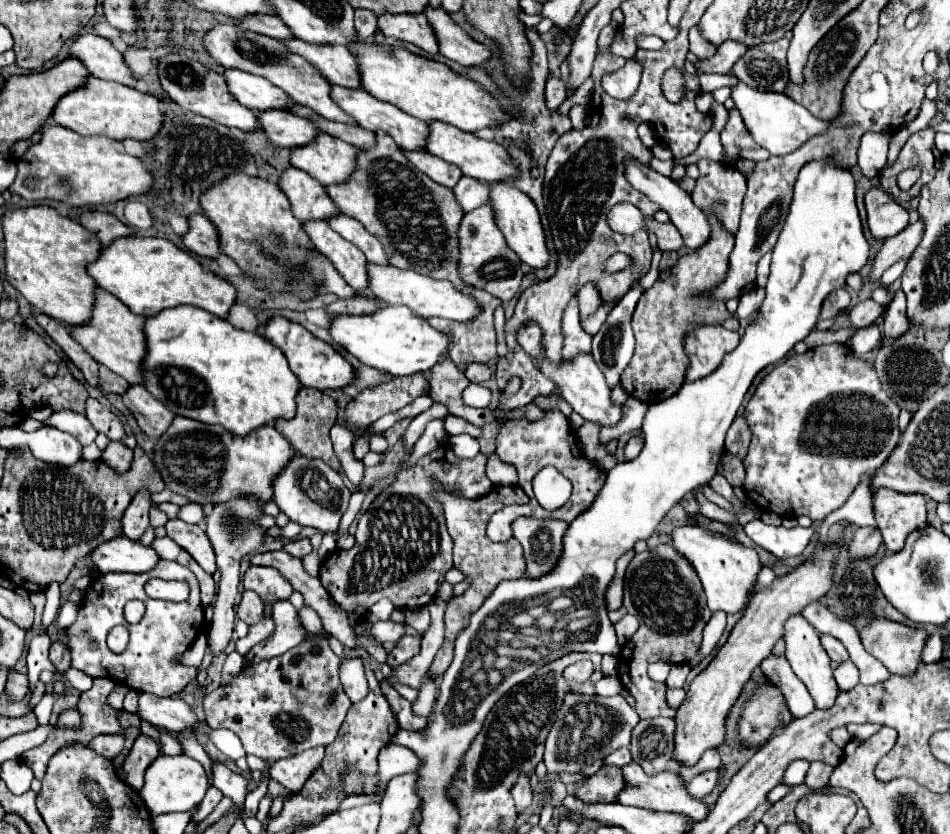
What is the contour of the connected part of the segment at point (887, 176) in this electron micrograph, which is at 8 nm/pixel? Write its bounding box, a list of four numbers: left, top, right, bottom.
[880,163,918,201]

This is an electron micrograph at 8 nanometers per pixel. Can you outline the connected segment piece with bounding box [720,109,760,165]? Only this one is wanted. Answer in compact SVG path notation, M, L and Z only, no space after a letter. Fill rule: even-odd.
M730 109L730 119L720 133L724 145L724 163L736 165L742 159L744 149L760 149L760 145L750 137L738 109Z

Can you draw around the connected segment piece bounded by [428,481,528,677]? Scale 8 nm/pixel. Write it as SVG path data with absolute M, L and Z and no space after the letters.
M432 481L434 489L434 497L442 503L444 513L446 513L446 523L448 523L448 533L454 541L454 567L458 571L462 571L466 575L466 579L470 581L470 587L462 593L462 595L454 595L450 597L450 601L446 603L446 637L444 643L440 647L440 651L436 653L434 663L430 665L432 675L440 677L450 661L452 661L452 653L454 653L454 639L456 633L468 625L468 617L484 603L484 599L488 597L488 593L492 593L492 589L502 581L502 579L512 579L512 577L522 577L526 571L526 559L524 559L524 551L522 545L516 539L510 539L506 543L494 543L488 539L486 535L486 525L492 517L494 511L512 505L512 503L528 503L528 495L520 489L520 487L494 487L488 495L480 497L480 499L468 499L462 497L460 493L448 491L440 481Z

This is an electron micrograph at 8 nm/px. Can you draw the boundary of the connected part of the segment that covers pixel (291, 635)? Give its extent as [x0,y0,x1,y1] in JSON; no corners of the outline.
[240,599,304,673]

